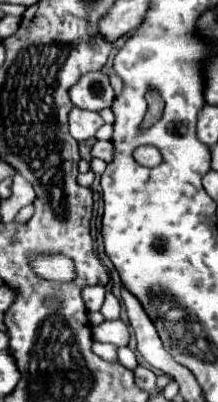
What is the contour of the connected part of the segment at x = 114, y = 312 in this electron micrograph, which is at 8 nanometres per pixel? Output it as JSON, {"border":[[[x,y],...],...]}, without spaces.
{"border":[[[106,292],[106,300],[102,306],[102,316],[104,320],[118,320],[120,318],[120,302],[112,292]]]}

